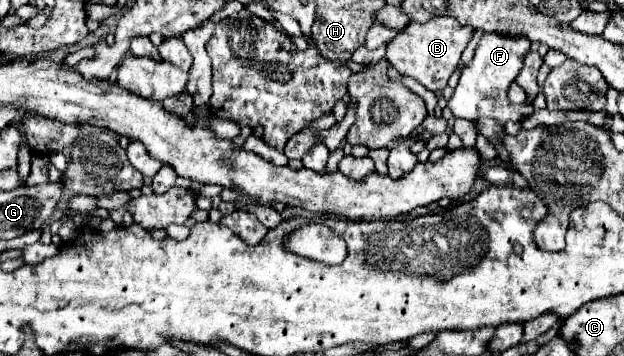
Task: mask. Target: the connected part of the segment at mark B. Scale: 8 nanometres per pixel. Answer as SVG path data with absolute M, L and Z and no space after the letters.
M448 16L432 18L428 24L412 22L406 30L398 32L398 36L392 42L388 42L386 60L402 76L410 76L410 78L418 80L424 88L438 92L446 86L452 72L458 68L460 56L462 56L464 48L468 46L468 42L472 40L472 34L474 34L472 28L458 24L456 20L452 20Z

